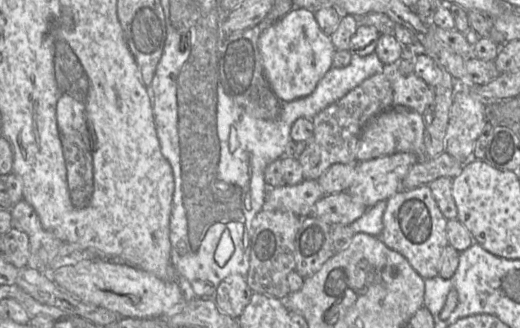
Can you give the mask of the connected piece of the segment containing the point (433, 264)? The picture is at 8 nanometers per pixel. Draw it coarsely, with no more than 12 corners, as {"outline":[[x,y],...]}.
{"outline":[[429,185],[386,202],[381,240],[438,276],[448,220]]}

